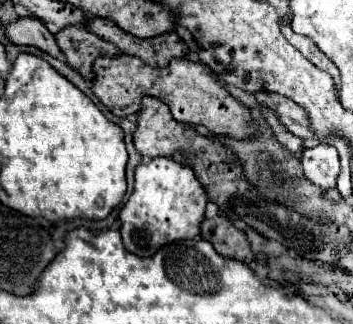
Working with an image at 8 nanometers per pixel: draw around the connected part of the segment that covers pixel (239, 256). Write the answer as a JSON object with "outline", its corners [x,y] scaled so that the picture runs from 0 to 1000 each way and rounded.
{"outline":[[[615,664],[569,688],[569,731],[592,744],[632,793],[705,812],[717,799],[711,756],[688,713],[677,713],[643,670]]]}

